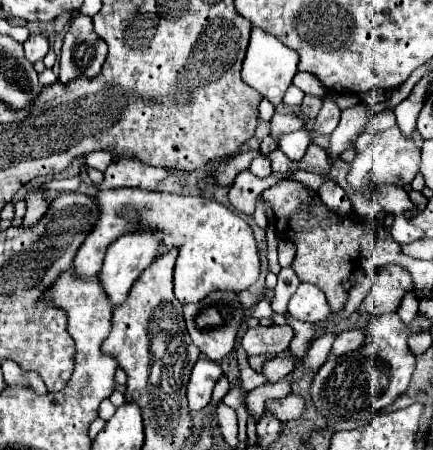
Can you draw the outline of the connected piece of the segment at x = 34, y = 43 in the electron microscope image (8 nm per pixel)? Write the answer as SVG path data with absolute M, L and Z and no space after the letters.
M30 35L28 41L24 43L24 57L30 59L32 63L36 63L36 61L44 59L48 49L50 49L50 45L44 35Z

